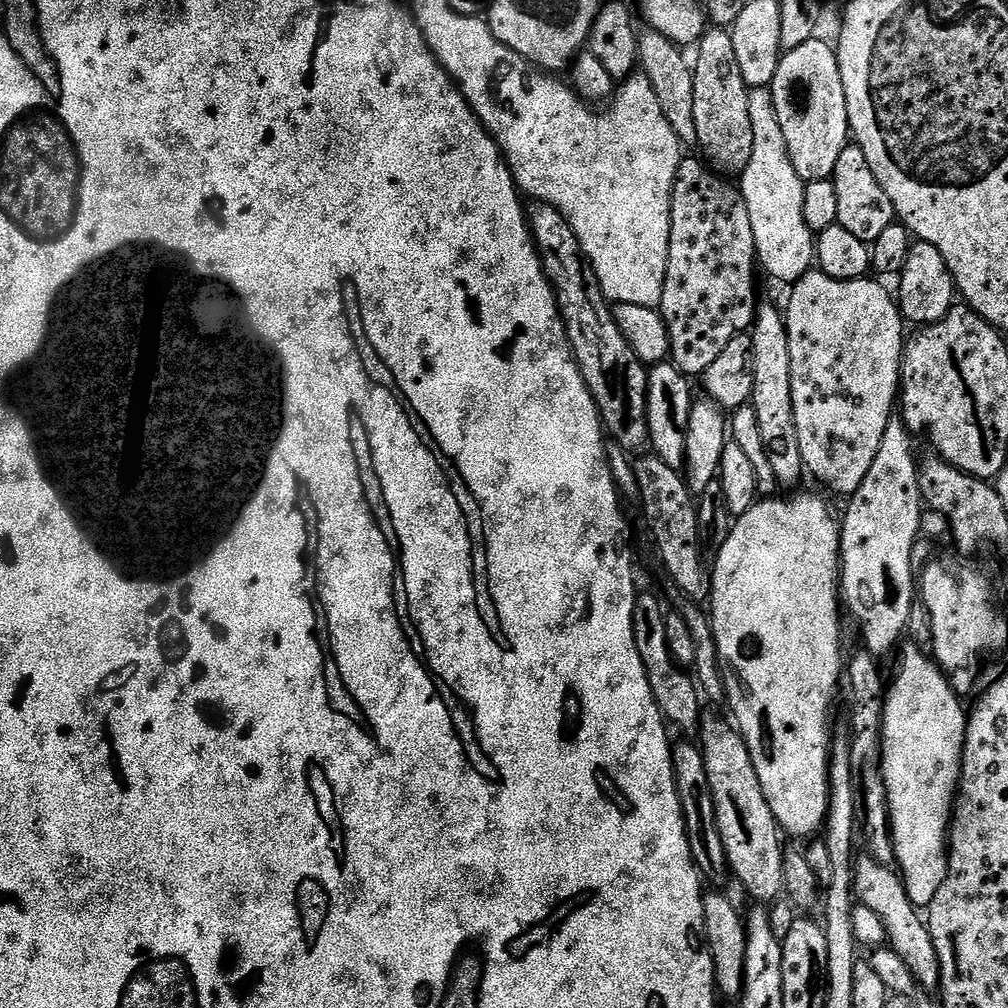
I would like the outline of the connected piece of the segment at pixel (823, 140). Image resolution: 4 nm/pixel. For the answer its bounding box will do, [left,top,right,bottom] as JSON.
[770,38,850,182]

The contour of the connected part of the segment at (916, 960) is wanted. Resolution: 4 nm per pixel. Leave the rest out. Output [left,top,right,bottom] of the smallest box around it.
[852,855,940,990]

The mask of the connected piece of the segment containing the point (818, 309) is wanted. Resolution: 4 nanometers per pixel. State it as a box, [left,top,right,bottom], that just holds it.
[786,270,906,498]

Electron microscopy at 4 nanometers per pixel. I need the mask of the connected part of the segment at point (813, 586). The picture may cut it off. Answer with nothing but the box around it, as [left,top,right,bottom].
[710,496,842,838]

